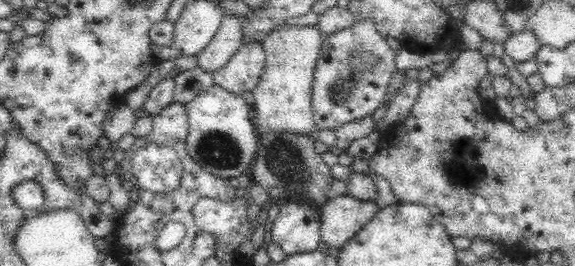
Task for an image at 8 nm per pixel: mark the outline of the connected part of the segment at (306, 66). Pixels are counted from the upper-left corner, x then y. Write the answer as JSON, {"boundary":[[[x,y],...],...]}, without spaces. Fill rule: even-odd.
{"boundary":[[[316,26],[281,27],[266,36],[261,42],[266,53],[265,67],[253,91],[254,103],[250,120],[259,136],[268,131],[285,131],[298,135],[312,135],[315,124],[312,122],[312,85],[320,45],[325,37]]]}

